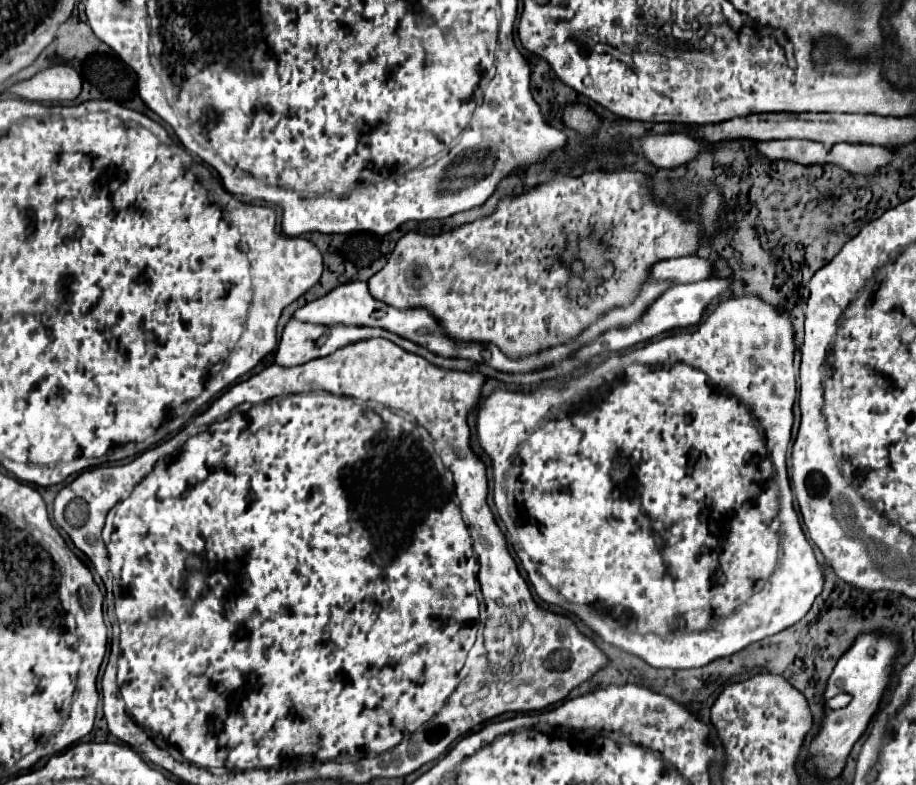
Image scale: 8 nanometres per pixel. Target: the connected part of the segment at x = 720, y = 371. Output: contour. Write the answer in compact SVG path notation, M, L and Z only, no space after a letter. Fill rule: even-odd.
M753 293L753 295L723 299L703 319L703 323L697 327L697 331L683 331L677 335L650 341L641 349L631 349L623 355L611 355L611 357L603 359L595 369L571 379L569 383L560 387L541 385L535 391L509 391L503 387L495 387L489 393L489 397L479 405L477 437L479 437L481 449L491 459L491 465L493 465L493 479L495 479L493 501L495 501L501 521L503 521L503 471L507 473L507 499L509 499L509 507L511 507L511 519L507 517L505 529L507 529L507 535L513 543L517 557L519 557L519 551L527 553L527 557L519 557L519 559L521 559L521 565L527 571L529 581L535 587L537 595L543 601L563 607L567 613L577 615L593 631L593 635L599 637L605 645L615 645L617 649L621 649L629 655L635 655L635 653L631 653L631 649L635 649L635 641L631 641L633 623L645 625L645 627L649 627L649 631L667 633L667 641L675 641L669 635L686 633L683 629L677 630L677 619L681 623L681 617L683 617L683 621L687 621L687 629L700 629L700 633L709 631L709 641L705 641L703 647L699 645L699 641L691 641L689 657L687 657L687 653L679 653L683 659L681 661L675 659L675 663L667 663L667 659L665 659L667 655L661 655L661 653L659 653L659 663L657 663L657 655L653 655L653 651L651 651L651 655L641 655L641 651L639 651L637 657L654 668L703 667L715 659L739 653L741 649L745 649L751 643L771 637L779 631L785 631L787 627L801 621L803 615L811 609L815 597L823 591L823 573L813 555L813 547L807 541L798 515L793 509L793 493L791 493L787 471L787 449L789 449L791 429L793 429L793 405L799 390L798 377L793 365L794 353L795 325L791 321L791 317L787 317L787 313L783 313L781 309L767 305L767 301L763 301L759 295ZM759 423L765 429L767 447L765 447ZM615 602L622 602L623 605L619 605L619 607L625 609L619 618L614 618L609 609L615 605Z

